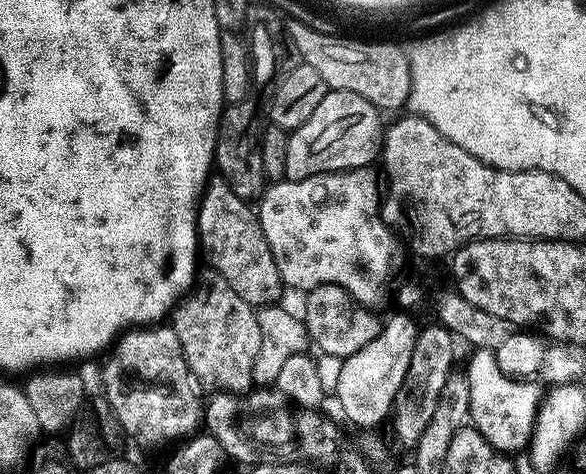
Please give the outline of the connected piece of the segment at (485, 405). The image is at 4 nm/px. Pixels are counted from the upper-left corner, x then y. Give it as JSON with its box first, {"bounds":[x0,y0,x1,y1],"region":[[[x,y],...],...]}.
{"bounds":[463,349,539,456],"region":[[[474,349],[469,358],[469,367],[463,370],[469,381],[468,421],[478,432],[503,454],[516,456],[524,451],[532,437],[539,405],[539,393],[529,380],[514,380],[505,374],[497,355],[489,350]]]}

